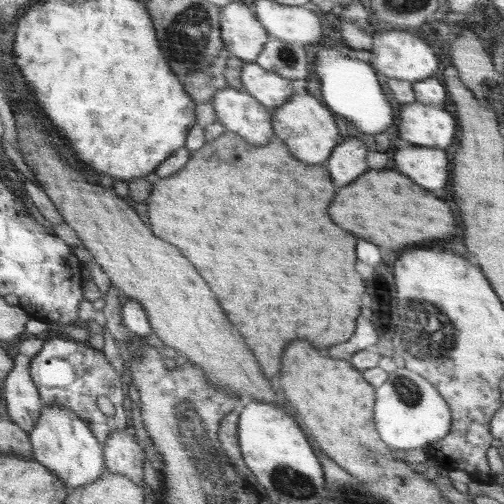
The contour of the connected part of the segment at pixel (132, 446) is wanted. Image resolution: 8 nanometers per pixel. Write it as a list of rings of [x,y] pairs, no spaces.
[[[131,429],[113,430],[106,444],[103,444],[103,456],[106,459],[108,471],[115,472],[116,475],[127,476],[132,482],[143,483],[145,454],[135,440]]]

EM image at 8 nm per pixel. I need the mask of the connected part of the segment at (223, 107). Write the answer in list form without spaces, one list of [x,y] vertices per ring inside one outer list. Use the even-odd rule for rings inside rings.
[[[228,86],[216,92],[209,104],[215,110],[214,119],[222,123],[226,131],[232,131],[240,135],[244,141],[256,144],[256,146],[264,146],[275,138],[274,109],[264,106],[259,99],[248,94],[247,91]]]

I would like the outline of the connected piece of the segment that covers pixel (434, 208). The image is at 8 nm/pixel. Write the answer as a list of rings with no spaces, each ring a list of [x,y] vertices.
[[[368,170],[364,178],[356,178],[356,182],[340,188],[336,206],[332,206],[332,218],[336,218],[344,230],[352,230],[354,234],[360,234],[360,238],[386,248],[440,242],[456,224],[454,212],[444,200],[432,196],[396,170]]]

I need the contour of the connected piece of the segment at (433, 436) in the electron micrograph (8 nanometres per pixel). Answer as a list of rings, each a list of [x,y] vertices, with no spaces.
[[[406,366],[388,373],[387,379],[375,389],[375,398],[375,426],[379,431],[380,439],[390,447],[390,450],[396,450],[396,452],[418,448],[428,450],[434,442],[445,439],[450,433],[451,410],[443,399],[443,395],[428,380],[424,380],[415,372],[410,372]]]

